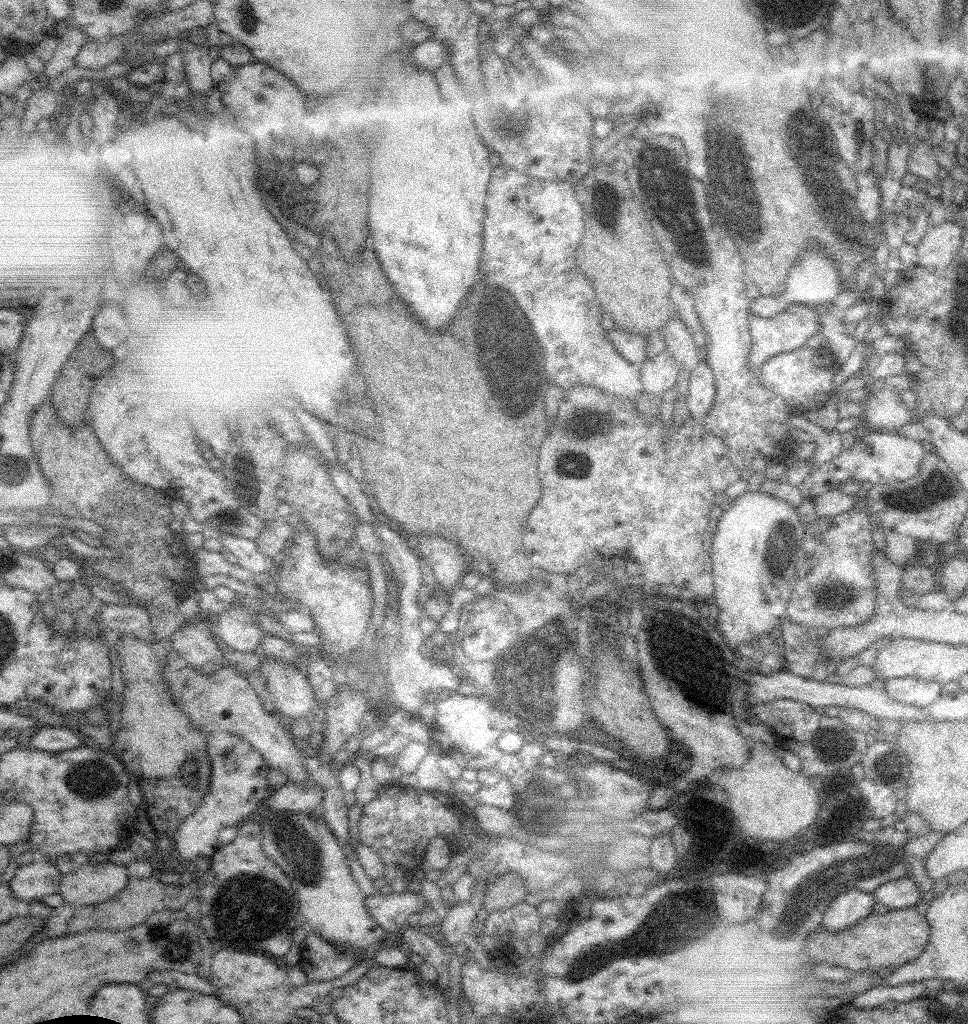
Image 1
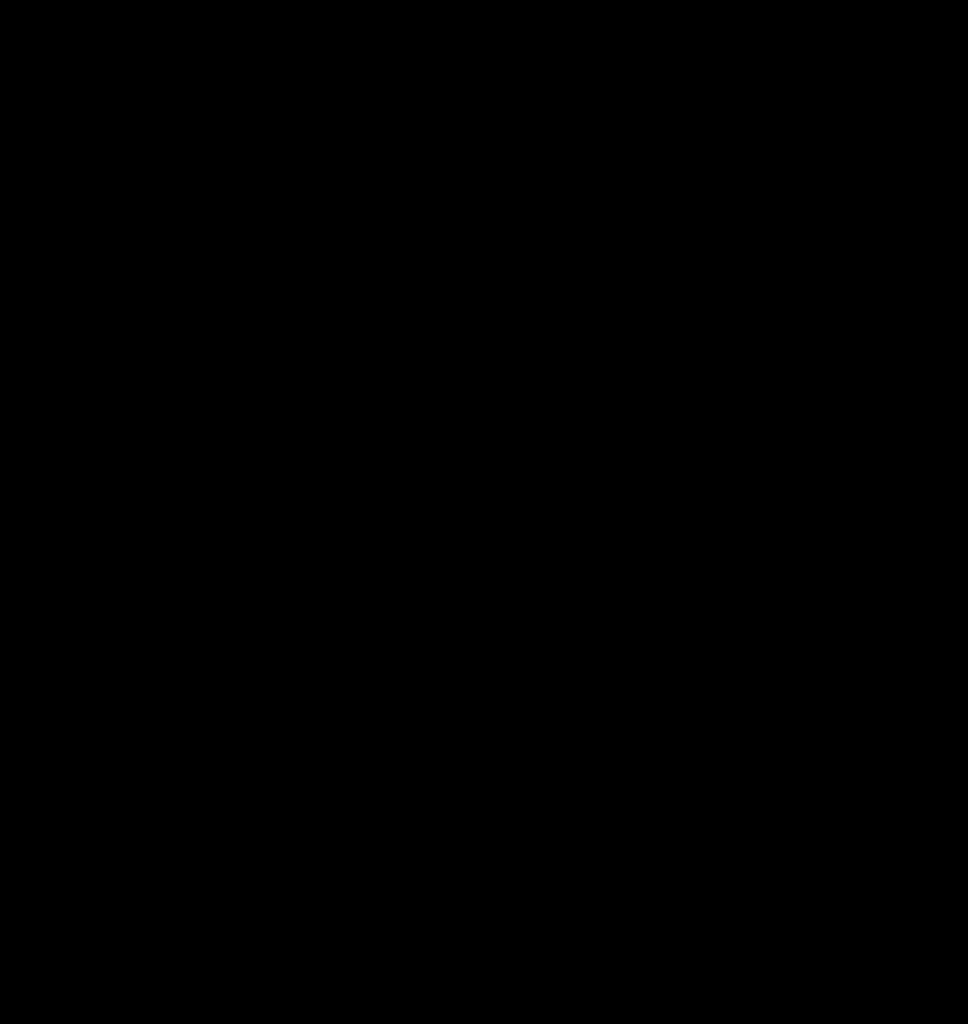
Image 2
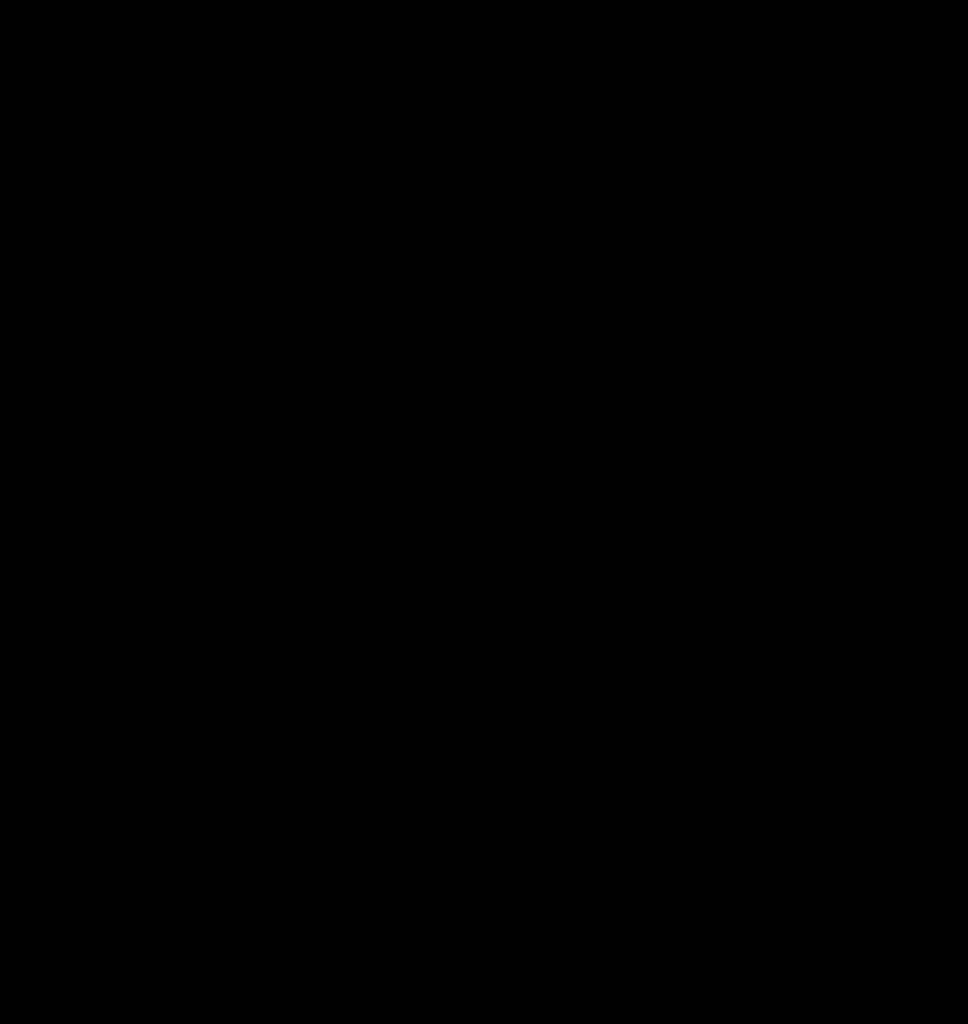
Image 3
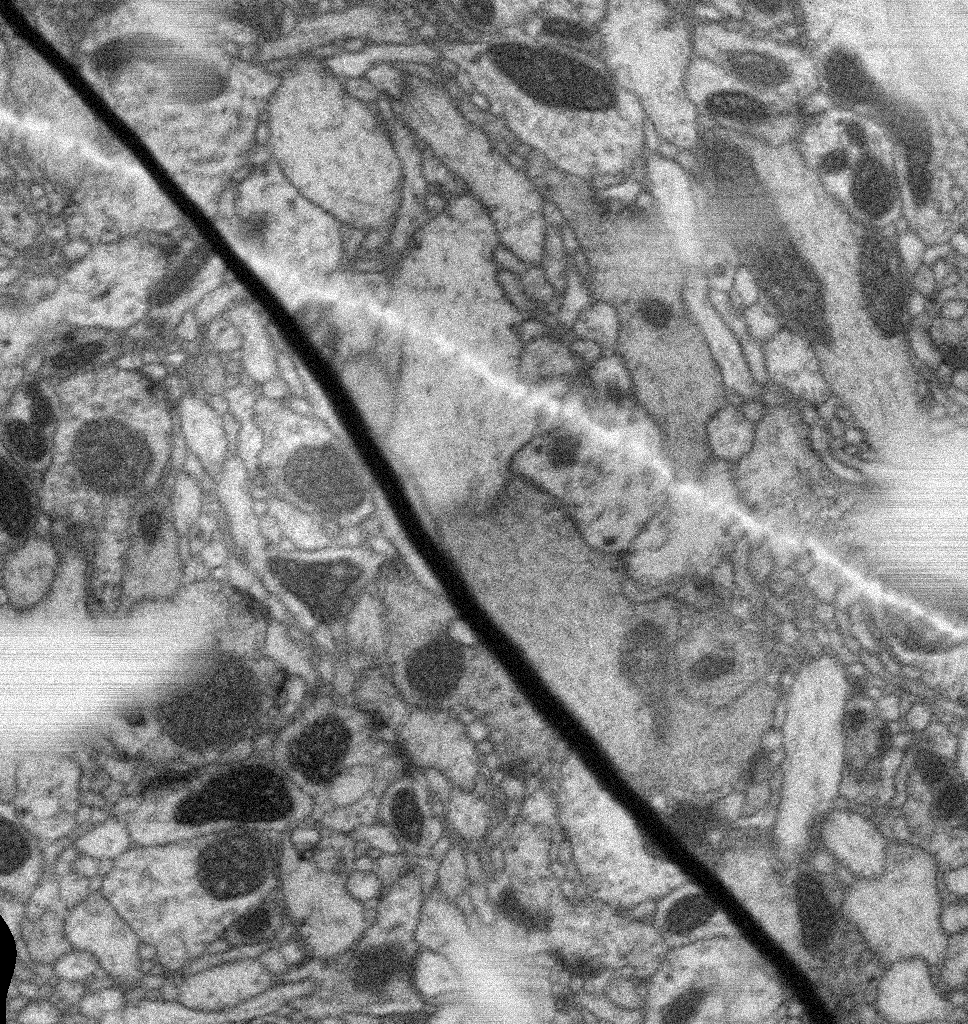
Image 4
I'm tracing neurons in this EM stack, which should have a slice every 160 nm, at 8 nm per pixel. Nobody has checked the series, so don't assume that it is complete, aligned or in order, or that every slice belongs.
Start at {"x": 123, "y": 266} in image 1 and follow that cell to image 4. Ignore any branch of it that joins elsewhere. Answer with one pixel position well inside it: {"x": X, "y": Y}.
{"x": 206, "y": 434}

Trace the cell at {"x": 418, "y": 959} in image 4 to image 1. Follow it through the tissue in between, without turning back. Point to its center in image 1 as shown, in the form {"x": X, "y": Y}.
{"x": 391, "y": 911}

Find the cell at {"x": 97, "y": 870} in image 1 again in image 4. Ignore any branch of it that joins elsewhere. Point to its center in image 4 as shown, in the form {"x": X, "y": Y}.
{"x": 227, "y": 985}

